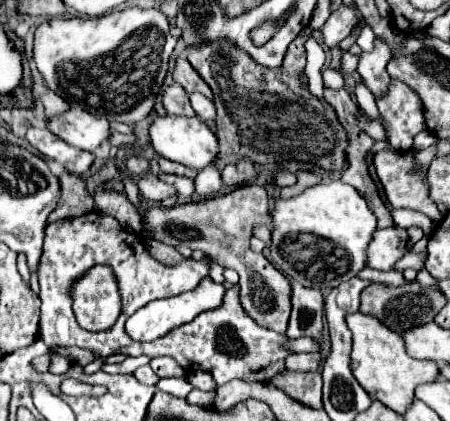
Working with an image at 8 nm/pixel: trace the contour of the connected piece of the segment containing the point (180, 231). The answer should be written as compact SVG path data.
M249 184L243 188L237 188L231 194L201 200L195 204L175 204L173 208L151 208L143 214L145 230L153 232L153 238L169 244L179 246L185 244L191 250L201 250L209 254L217 264L223 268L233 268L239 274L239 286L241 286L241 304L257 324L271 328L275 332L285 334L289 324L289 292L291 282L263 256L255 254L249 248L249 238L253 236L255 224L271 224L271 208L265 188L257 184Z

